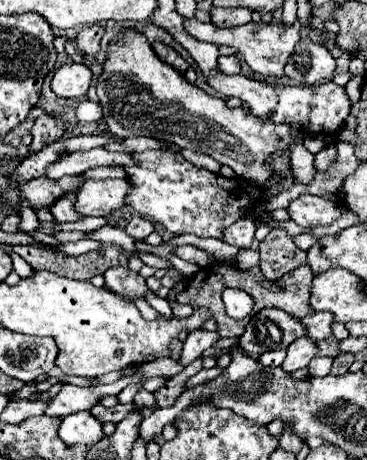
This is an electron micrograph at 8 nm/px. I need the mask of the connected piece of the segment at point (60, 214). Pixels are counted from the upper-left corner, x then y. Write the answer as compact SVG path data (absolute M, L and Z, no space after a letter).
M64 195L64 197L60 197L60 201L56 201L56 205L52 205L50 213L52 213L54 219L60 221L60 223L82 221L84 215L80 215L74 205L76 205L76 195Z

